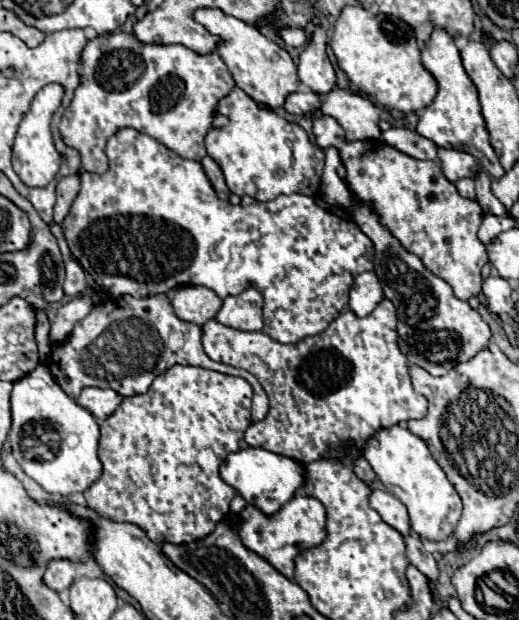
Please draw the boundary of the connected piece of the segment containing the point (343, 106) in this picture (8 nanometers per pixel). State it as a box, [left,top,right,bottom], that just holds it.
[306,89,380,141]

